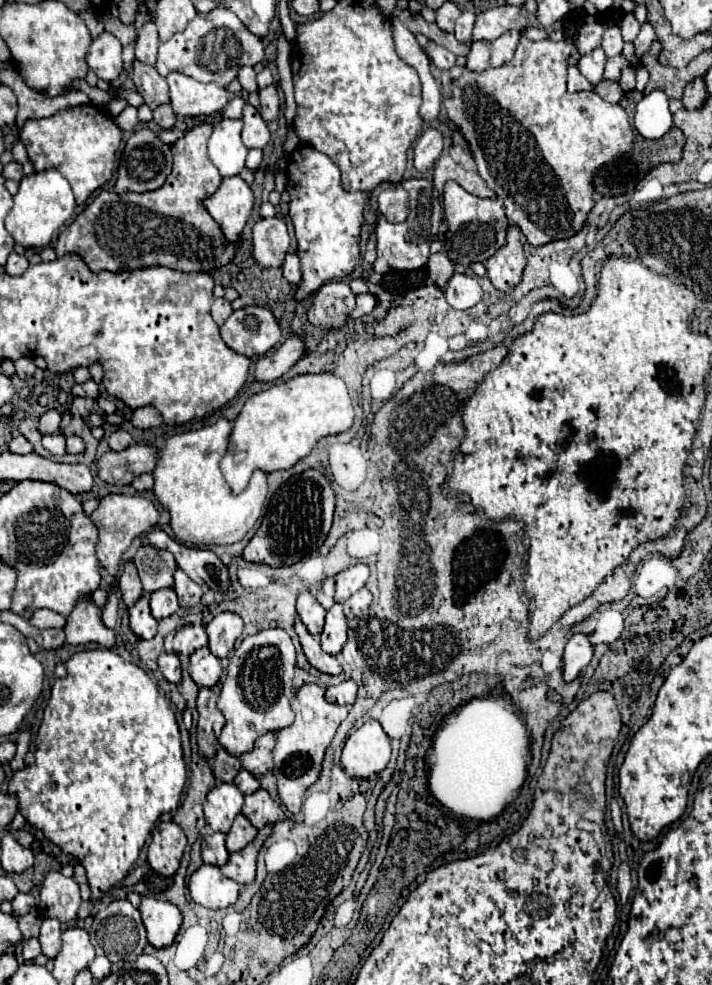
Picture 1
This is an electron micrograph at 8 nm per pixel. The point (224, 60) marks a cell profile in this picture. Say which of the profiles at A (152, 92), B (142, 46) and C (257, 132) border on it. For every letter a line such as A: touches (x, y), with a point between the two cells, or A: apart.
A: touches (157, 72)
B: touches (156, 53)
C: apart

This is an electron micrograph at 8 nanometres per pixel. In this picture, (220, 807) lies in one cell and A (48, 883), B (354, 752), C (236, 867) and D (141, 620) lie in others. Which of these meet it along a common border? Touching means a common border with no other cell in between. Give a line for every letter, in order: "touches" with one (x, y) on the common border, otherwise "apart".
A: apart
B: apart
C: apart
D: apart

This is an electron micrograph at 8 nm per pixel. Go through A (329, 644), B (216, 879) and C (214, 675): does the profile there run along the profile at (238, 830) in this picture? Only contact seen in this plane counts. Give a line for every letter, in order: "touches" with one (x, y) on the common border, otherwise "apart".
A: apart
B: apart
C: apart

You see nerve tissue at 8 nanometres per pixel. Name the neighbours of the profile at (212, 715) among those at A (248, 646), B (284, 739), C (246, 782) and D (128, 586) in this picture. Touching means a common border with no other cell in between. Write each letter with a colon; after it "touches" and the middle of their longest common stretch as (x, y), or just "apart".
A: touches (223, 715)
B: apart
C: apart
D: apart

